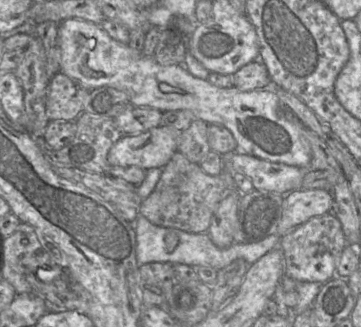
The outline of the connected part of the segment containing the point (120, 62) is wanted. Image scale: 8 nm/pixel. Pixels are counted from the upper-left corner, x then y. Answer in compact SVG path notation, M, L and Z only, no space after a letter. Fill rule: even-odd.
M70 18L60 22L57 41L61 53L60 72L77 81L86 90L109 86L126 92L130 103L134 106L151 107L161 112L188 110L195 119L226 127L236 140L237 152L271 162L297 166L304 170L309 168L311 156L308 145L295 125L282 116L282 104L272 86L249 92L240 91L235 87L217 87L207 79L194 77L183 65L161 65L154 56L138 53L128 44L111 38L100 25L83 19Z

